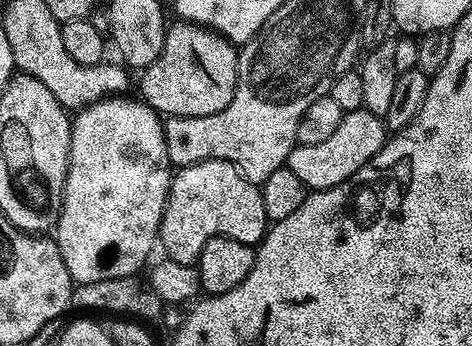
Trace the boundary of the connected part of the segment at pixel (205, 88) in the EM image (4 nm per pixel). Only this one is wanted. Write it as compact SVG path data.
M190 23L167 26L161 52L143 71L139 82L142 101L156 114L173 118L213 116L233 100L239 55L236 47L213 32Z

